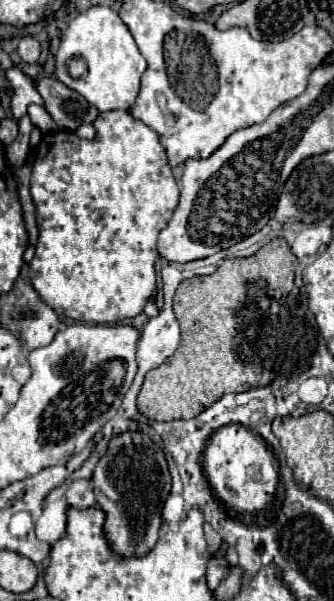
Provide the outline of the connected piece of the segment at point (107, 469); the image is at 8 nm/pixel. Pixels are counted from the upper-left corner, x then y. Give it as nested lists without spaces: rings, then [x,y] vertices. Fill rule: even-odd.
[[[126,431],[116,435],[94,469],[92,485],[96,503],[106,513],[104,531],[112,541],[114,551],[122,557],[146,555],[156,545],[162,525],[162,507],[170,495],[172,485],[162,449],[150,435],[140,431]]]

